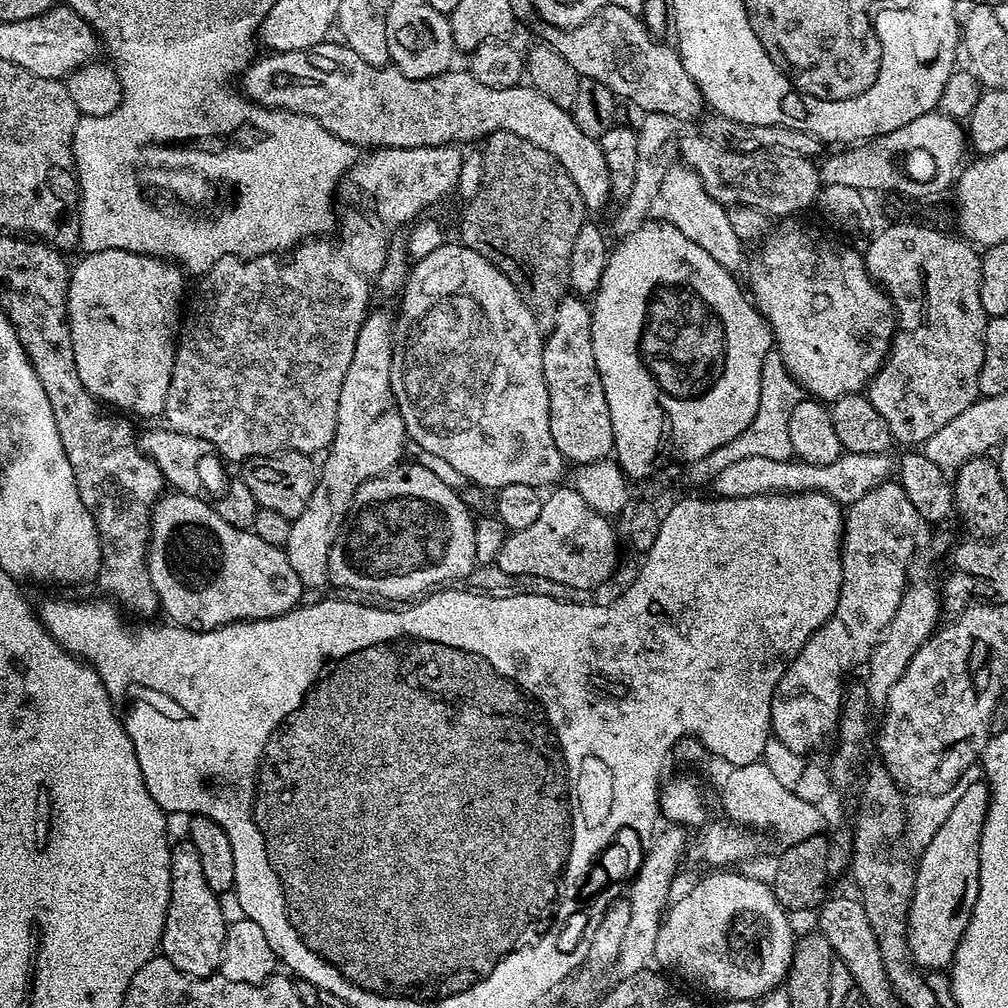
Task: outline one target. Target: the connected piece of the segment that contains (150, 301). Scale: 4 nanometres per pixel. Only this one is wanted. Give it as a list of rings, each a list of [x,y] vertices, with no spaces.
[[[126,250],[89,252],[79,258],[81,260],[74,264],[68,278],[68,325],[70,326],[70,338],[74,342],[74,366],[78,370],[78,378],[82,378],[82,386],[86,386],[88,393],[96,397],[97,401],[103,402],[105,405],[107,405],[106,403],[113,404],[116,407],[113,409],[119,410],[121,413],[131,414],[133,417],[159,417],[164,410],[166,390],[170,390],[170,374],[174,370],[174,358],[176,357],[178,343],[178,325],[182,320],[182,301],[185,299],[185,273],[167,258],[143,256]]]

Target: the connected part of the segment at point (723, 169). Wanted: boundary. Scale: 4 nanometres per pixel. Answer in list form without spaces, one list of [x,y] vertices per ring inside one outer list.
[[[703,134],[681,135],[678,156],[683,167],[694,170],[706,186],[706,194],[725,206],[750,206],[762,210],[770,218],[792,218],[803,208],[817,203],[821,193],[820,169],[809,157],[776,154],[769,158],[764,152],[736,153],[723,149]]]

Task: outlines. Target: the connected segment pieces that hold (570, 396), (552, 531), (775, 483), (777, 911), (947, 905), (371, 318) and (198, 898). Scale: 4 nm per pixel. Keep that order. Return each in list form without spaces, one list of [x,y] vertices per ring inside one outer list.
[[[569,294],[558,306],[558,319],[554,322],[554,330],[550,330],[544,336],[544,349],[542,350],[542,374],[546,378],[546,390],[550,398],[550,434],[554,438],[554,446],[563,454],[565,461],[569,465],[579,466],[605,459],[613,451],[612,443],[614,434],[612,433],[612,423],[610,422],[610,406],[606,406],[606,394],[602,390],[602,378],[598,366],[594,362],[594,342],[592,341],[592,309],[581,297]]]
[[[557,487],[544,496],[542,510],[531,526],[526,526],[526,530],[521,532],[509,534],[495,564],[511,576],[534,574],[550,578],[554,582],[562,582],[565,586],[575,586],[577,590],[599,590],[616,568],[616,532],[612,529],[612,524],[609,517],[594,510],[590,502],[586,502],[586,498],[582,498],[582,494],[578,494],[575,488]]]
[[[844,452],[834,462],[826,466],[807,464],[804,460],[775,460],[774,458],[742,458],[726,466],[717,476],[713,476],[710,487],[717,497],[750,498],[766,496],[769,492],[821,492],[834,498],[841,506],[851,506],[878,484],[885,483],[893,475],[894,460],[888,454],[854,454]]]
[[[716,870],[707,873],[708,876],[698,881],[682,898],[677,897],[671,903],[661,921],[653,959],[657,965],[672,968],[682,977],[720,995],[720,998],[757,1001],[785,983],[793,961],[796,933],[771,885],[735,872]]]
[[[983,779],[969,786],[962,798],[951,808],[946,822],[938,826],[938,834],[930,838],[930,842],[919,853],[920,864],[915,865],[916,881],[914,882],[914,898],[910,902],[908,915],[908,945],[910,954],[919,968],[944,970],[949,967],[958,950],[958,942],[962,942],[962,934],[970,922],[970,914],[974,910],[974,902],[978,902],[978,866],[980,865],[980,839],[982,826],[988,817],[990,790]]]
[[[369,311],[362,322],[362,330],[358,330],[358,342],[354,346],[354,358],[350,358],[350,370],[346,370],[346,378],[342,382],[342,394],[338,394],[338,422],[332,444],[326,449],[326,455],[318,468],[314,494],[310,494],[310,502],[306,502],[306,510],[292,520],[290,538],[284,543],[286,558],[290,558],[290,566],[294,574],[305,587],[325,586],[328,584],[328,567],[330,566],[330,550],[342,530],[342,522],[354,502],[354,494],[358,494],[358,486],[362,486],[372,476],[380,476],[395,468],[405,459],[406,433],[402,414],[396,405],[394,390],[390,386],[390,366],[392,365],[392,330],[394,316],[390,311]]]
[[[187,838],[171,845],[170,854],[170,902],[166,910],[166,922],[160,939],[160,952],[168,959],[179,972],[188,976],[210,976],[219,969],[224,939],[228,933],[228,925],[222,918],[222,909],[219,906],[219,895],[206,883],[202,875],[202,861],[198,858],[198,850]]]

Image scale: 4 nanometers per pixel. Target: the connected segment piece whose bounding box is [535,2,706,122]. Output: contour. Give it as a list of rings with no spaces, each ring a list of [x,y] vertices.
[[[610,2],[605,8],[598,10],[598,14],[594,14],[589,20],[582,22],[582,26],[559,28],[553,24],[547,24],[542,19],[537,19],[535,23],[536,32],[540,35],[537,37],[554,50],[558,50],[558,54],[562,54],[562,58],[566,58],[566,62],[570,62],[570,66],[574,66],[574,70],[579,76],[594,78],[594,82],[602,82],[602,86],[610,86],[610,90],[615,96],[621,101],[629,100],[634,107],[641,108],[641,113],[666,114],[677,122],[705,115],[704,96],[698,90],[694,78],[690,78],[690,74],[686,74],[686,66],[682,66],[679,51],[671,43],[663,44],[665,42],[663,39],[653,36],[637,13],[622,10],[622,6]]]

